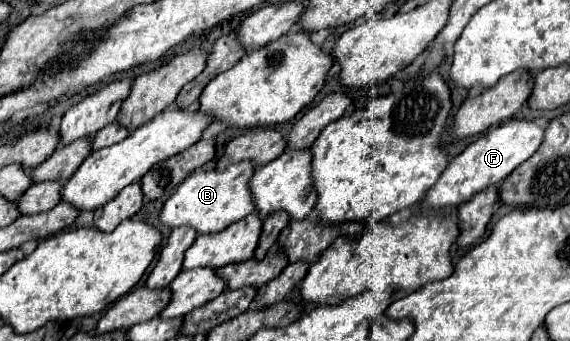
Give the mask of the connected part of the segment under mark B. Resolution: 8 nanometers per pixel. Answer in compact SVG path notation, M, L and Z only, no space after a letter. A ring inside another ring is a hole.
M241 161L225 167L223 171L195 171L191 173L179 187L177 191L165 201L163 211L161 211L161 221L169 225L171 229L189 225L195 227L197 233L219 233L237 219L243 219L249 213L255 213L255 203L253 195L249 189L249 181L255 173L255 167L251 161Z

